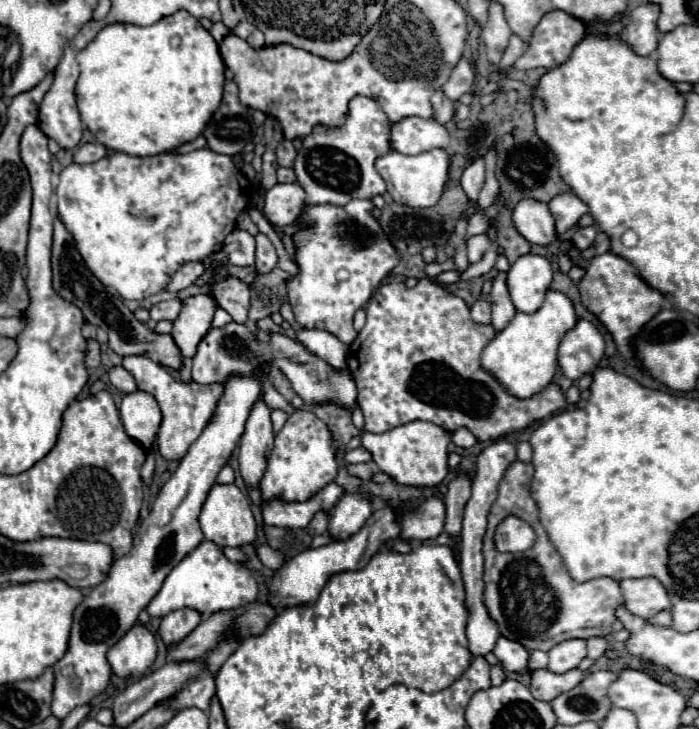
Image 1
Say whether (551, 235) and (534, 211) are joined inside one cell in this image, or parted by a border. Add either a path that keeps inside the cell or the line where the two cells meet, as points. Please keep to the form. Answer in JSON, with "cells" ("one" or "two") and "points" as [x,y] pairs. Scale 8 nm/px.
{"cells":"one","points":[[545,223]]}

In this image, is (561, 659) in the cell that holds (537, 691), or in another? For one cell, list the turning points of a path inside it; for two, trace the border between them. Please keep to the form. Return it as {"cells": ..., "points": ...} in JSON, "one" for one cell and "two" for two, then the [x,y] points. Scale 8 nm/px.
{"cells":"two","points":[[547,668],[549,669],[549,671],[552,671],[553,673],[560,674],[567,673],[567,671],[571,671],[571,669],[578,668]]}

